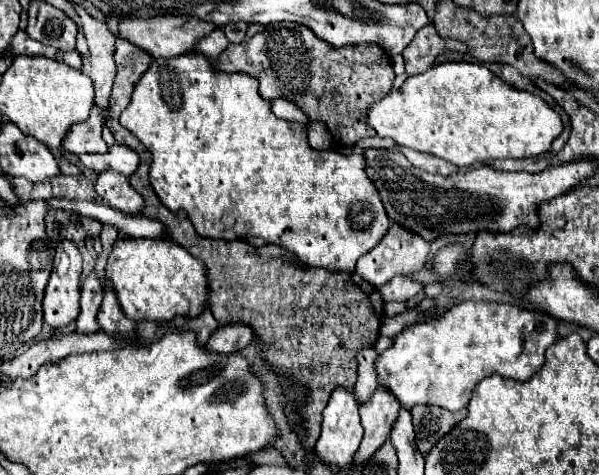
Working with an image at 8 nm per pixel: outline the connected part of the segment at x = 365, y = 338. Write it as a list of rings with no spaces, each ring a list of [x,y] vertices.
[[[110,17],[107,21],[107,26],[116,37],[116,53],[114,53],[114,59],[116,59],[116,67],[118,67],[118,73],[116,73],[116,79],[114,79],[114,87],[112,87],[112,93],[110,93],[110,113],[108,113],[108,117],[106,117],[106,127],[112,131],[112,135],[114,135],[114,139],[116,139],[116,143],[122,143],[122,145],[128,145],[130,149],[134,149],[138,155],[140,155],[140,165],[138,165],[138,171],[130,177],[130,185],[144,197],[144,207],[140,209],[140,213],[142,215],[146,215],[146,217],[150,217],[150,219],[156,219],[156,221],[160,221],[162,225],[164,225],[164,237],[168,237],[168,239],[172,239],[172,241],[176,241],[178,245],[182,245],[188,253],[192,253],[194,257],[198,257],[198,259],[202,259],[204,263],[206,263],[206,269],[208,269],[208,281],[210,281],[210,311],[212,311],[212,315],[216,317],[216,321],[220,323],[220,325],[228,325],[228,323],[244,323],[244,325],[248,325],[248,327],[252,327],[254,329],[254,337],[256,337],[256,343],[260,343],[260,345],[256,345],[260,351],[262,351],[262,357],[264,357],[264,361],[266,361],[266,365],[268,365],[268,369],[272,369],[274,373],[278,373],[278,375],[286,375],[286,379],[292,383],[292,381],[296,381],[298,385],[302,385],[302,387],[306,387],[308,389],[308,401],[306,401],[306,405],[304,407],[300,407],[300,409],[292,409],[292,407],[286,407],[286,417],[290,419],[290,423],[292,423],[292,427],[296,429],[296,433],[298,433],[298,437],[300,437],[300,441],[302,441],[302,447],[306,449],[306,451],[312,451],[314,449],[314,445],[316,445],[316,441],[318,441],[318,437],[320,437],[320,423],[322,423],[322,411],[324,411],[324,407],[326,407],[326,403],[328,403],[328,399],[330,399],[330,395],[332,395],[332,391],[334,389],[338,389],[338,387],[342,387],[342,389],[354,389],[354,383],[356,383],[356,353],[358,351],[362,351],[364,347],[374,347],[374,343],[376,343],[376,339],[378,339],[378,329],[380,329],[380,323],[382,323],[382,317],[384,317],[384,301],[382,301],[382,297],[380,297],[380,291],[374,287],[374,285],[370,285],[368,281],[364,281],[358,273],[332,273],[332,271],[326,271],[326,269],[316,269],[316,267],[302,267],[300,263],[296,263],[296,261],[286,261],[286,257],[268,257],[268,259],[262,259],[260,255],[258,255],[258,249],[254,249],[254,245],[250,245],[250,243],[244,243],[244,241],[222,241],[222,239],[208,239],[208,237],[200,237],[198,233],[196,233],[196,229],[194,229],[194,225],[188,221],[188,217],[186,217],[186,213],[184,211],[178,211],[178,213],[172,213],[170,209],[166,209],[160,201],[158,201],[158,197],[156,197],[156,193],[152,191],[152,187],[150,187],[150,183],[148,183],[148,167],[150,167],[150,153],[148,153],[148,149],[128,131],[128,129],[124,129],[120,123],[118,123],[118,115],[128,107],[128,103],[130,103],[130,97],[132,97],[132,91],[134,91],[134,87],[136,87],[136,83],[140,81],[140,77],[142,77],[142,73],[150,67],[150,63],[152,63],[152,57],[148,55],[148,53],[142,53],[142,49],[138,49],[136,45],[130,45],[128,41],[122,41],[120,37],[116,35],[116,29],[118,27],[118,19],[114,19],[114,17]]]

